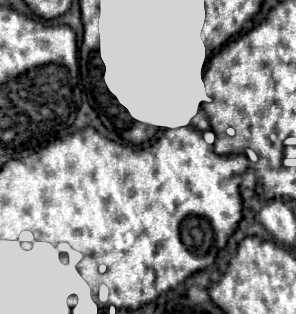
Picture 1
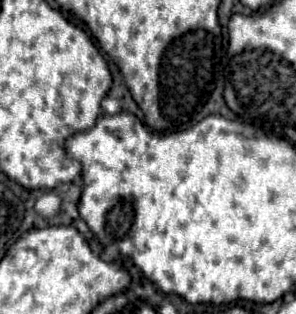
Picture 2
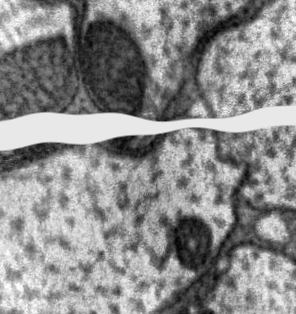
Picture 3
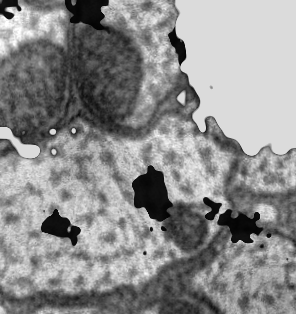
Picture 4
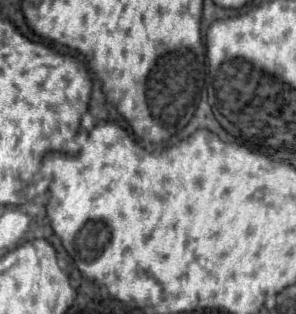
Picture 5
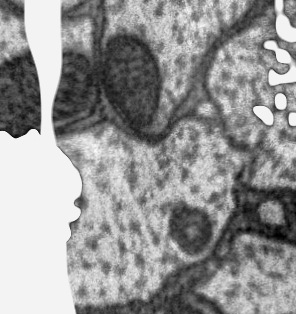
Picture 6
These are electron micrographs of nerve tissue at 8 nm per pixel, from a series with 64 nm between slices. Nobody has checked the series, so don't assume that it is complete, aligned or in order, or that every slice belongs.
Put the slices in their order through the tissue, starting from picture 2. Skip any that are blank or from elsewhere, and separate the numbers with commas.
2, 4, 6, 3, 1, 5

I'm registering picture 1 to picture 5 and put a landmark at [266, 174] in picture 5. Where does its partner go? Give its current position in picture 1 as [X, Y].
[38, 176]

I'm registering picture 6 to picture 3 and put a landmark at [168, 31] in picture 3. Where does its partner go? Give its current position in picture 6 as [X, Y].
[183, 48]

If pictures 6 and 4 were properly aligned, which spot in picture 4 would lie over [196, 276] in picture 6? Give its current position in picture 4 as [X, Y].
[196, 274]

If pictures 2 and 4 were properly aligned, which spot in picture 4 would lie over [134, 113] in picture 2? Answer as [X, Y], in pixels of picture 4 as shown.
[161, 108]

